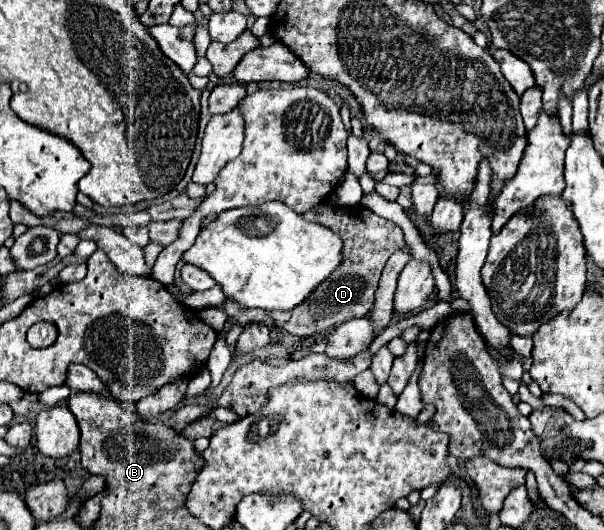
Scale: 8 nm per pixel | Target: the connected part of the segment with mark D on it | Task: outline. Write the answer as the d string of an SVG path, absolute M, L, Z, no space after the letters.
M322 203L320 207L314 207L312 211L306 211L302 215L308 221L316 221L324 227L330 227L344 243L342 249L342 263L332 271L332 275L320 283L310 297L294 307L292 311L266 311L274 323L282 329L286 329L290 335L298 337L312 337L312 335L326 335L334 327L364 317L374 303L374 293L378 289L380 273L390 259L392 253L404 249L406 241L402 235L402 229L378 215L374 215L370 209L356 205L356 207L334 207L328 203Z

